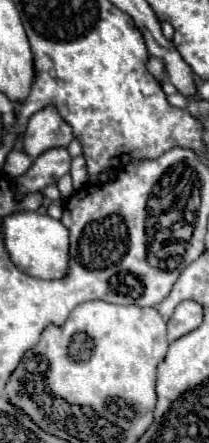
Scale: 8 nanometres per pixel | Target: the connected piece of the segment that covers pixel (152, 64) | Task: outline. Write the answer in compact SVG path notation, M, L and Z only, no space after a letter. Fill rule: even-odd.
M150 56L148 60L146 60L146 70L154 76L154 80L156 82L162 82L164 78L166 78L166 74L164 74L164 64L162 64L162 60L156 60L154 56Z

